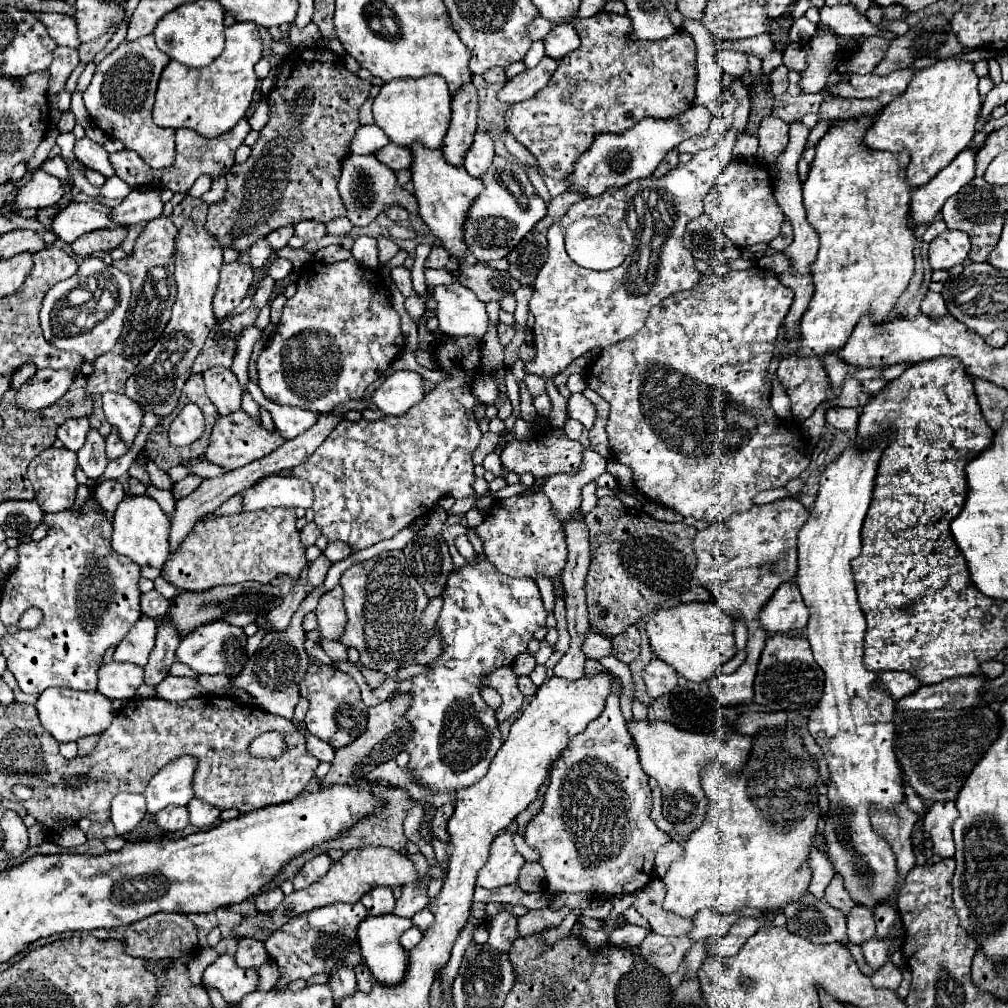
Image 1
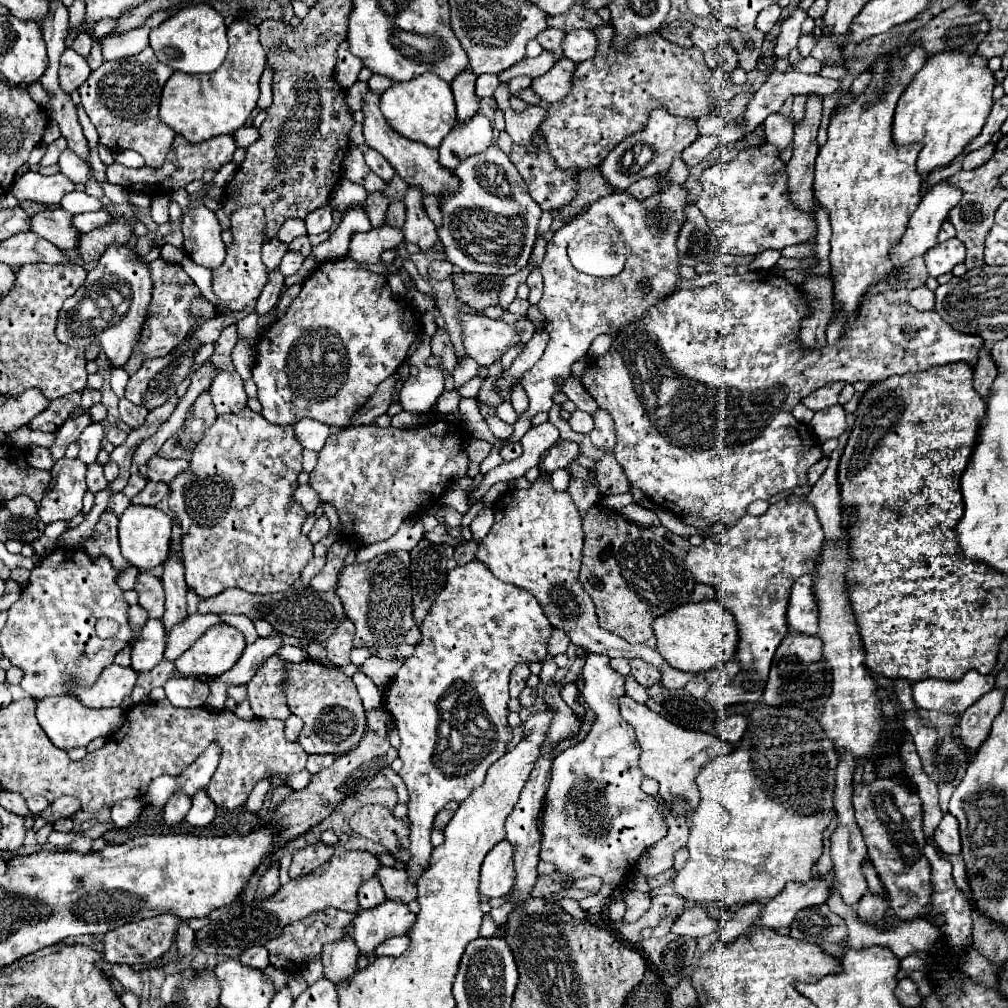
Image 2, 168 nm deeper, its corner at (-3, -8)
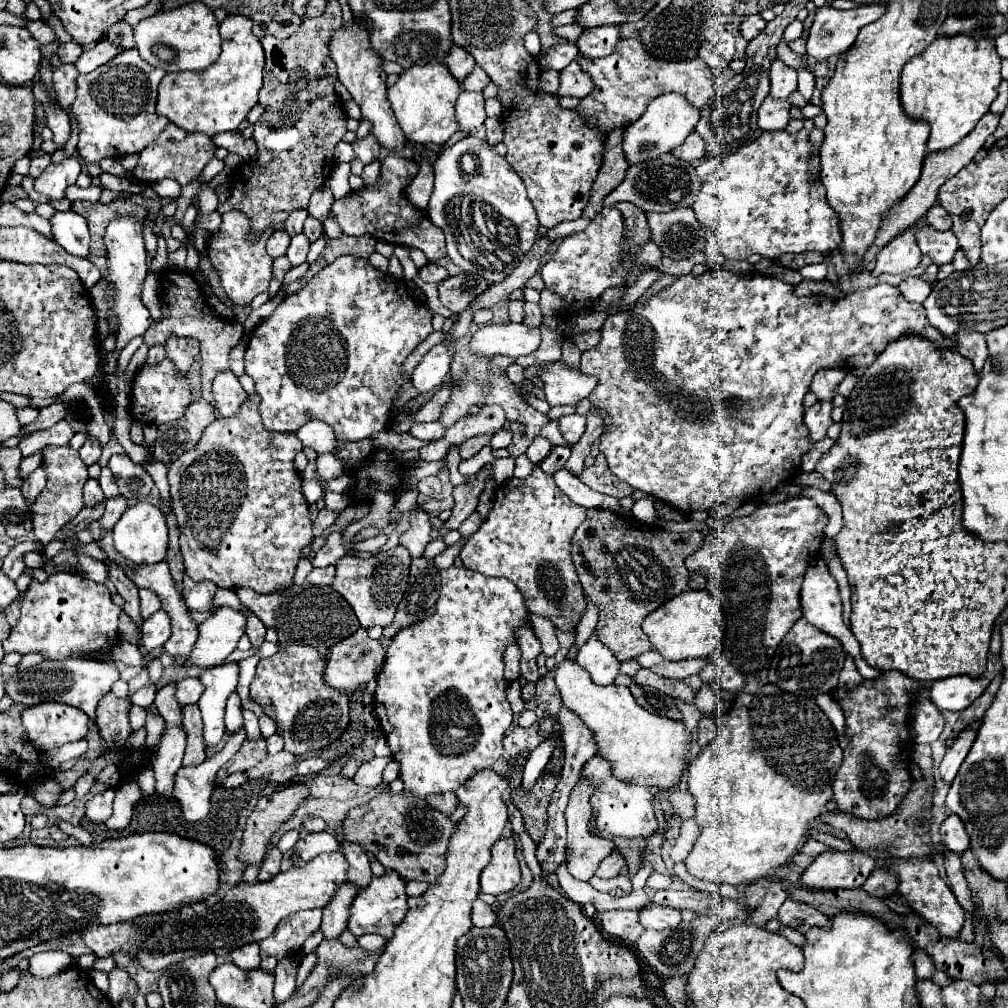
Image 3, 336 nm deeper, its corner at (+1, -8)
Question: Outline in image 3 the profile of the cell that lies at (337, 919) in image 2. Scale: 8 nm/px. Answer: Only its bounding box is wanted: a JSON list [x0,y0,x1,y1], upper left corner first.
[259,910,321,960]

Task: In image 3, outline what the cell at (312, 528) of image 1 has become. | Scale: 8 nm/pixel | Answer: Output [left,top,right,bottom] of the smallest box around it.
[313,508,339,536]

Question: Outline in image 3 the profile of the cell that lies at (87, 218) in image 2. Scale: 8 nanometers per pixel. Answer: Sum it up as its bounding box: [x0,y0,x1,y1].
[51,212,89,258]

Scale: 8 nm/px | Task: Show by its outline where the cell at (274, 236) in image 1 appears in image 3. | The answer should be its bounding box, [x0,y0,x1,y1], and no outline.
[283,210,309,236]

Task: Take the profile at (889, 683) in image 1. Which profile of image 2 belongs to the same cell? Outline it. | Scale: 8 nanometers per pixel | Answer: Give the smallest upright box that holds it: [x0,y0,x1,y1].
[911,672,995,714]

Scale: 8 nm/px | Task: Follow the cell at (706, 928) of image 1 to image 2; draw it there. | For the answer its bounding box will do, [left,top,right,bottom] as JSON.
[671,906,719,938]

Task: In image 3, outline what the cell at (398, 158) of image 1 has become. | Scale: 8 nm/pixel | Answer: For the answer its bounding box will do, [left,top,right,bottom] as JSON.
[353,134,381,164]

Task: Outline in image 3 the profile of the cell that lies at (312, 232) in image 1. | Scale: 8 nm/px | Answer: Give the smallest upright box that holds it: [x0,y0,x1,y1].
[309,186,333,220]

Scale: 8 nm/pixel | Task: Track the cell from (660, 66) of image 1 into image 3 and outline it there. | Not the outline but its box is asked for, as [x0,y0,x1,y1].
[577,38,715,132]

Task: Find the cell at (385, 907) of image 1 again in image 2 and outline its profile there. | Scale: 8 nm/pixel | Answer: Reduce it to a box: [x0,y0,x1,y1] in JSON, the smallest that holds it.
[359,878,387,908]

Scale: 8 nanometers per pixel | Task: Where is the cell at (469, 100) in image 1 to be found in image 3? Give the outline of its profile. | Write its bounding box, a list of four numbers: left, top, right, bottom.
[447,46,475,82]

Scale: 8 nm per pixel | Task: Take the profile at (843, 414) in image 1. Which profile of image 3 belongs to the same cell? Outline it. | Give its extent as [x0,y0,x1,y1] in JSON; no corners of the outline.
[805,402,831,442]

